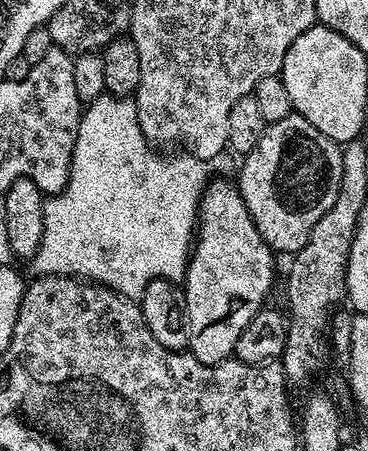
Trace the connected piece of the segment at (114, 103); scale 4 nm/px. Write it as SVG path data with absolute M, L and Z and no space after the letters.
M103 95L85 106L82 114L82 122L76 135L76 147L74 158L70 164L70 182L61 193L51 196L44 207L44 235L42 245L38 253L32 259L34 273L43 277L76 277L83 281L107 285L131 299L141 298L144 287L152 283L158 277L167 277L169 281L181 282L186 275L186 262L188 250L193 246L196 236L196 222L198 220L198 202L202 199L202 193L212 180L212 174L205 160L190 156L189 153L179 152L179 157L171 161L165 161L161 152L155 151L148 144L144 131L138 122L138 106L129 96L116 97Z

